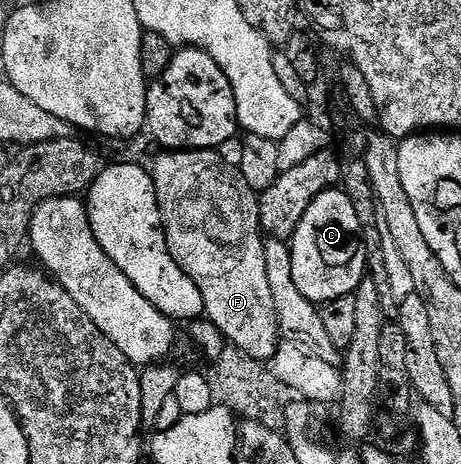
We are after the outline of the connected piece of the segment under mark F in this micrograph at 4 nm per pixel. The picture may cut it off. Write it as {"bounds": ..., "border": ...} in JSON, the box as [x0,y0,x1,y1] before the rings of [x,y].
{"bounds":[151,150,283,363],"border":[[[171,150],[161,152],[161,155],[157,158],[157,163],[151,166],[151,173],[153,183],[157,188],[157,202],[161,205],[161,216],[165,223],[165,237],[169,240],[169,251],[173,254],[173,259],[181,265],[181,269],[193,279],[193,283],[201,290],[208,321],[213,322],[234,347],[249,353],[251,357],[257,358],[261,363],[268,363],[277,355],[277,347],[282,345],[283,342],[283,333],[278,322],[276,302],[273,299],[271,284],[268,283],[267,264],[265,263],[266,239],[263,237],[261,228],[261,204],[258,191],[253,190],[251,184],[247,184],[247,180],[241,175],[240,169],[227,164],[227,160],[217,150]]]}

